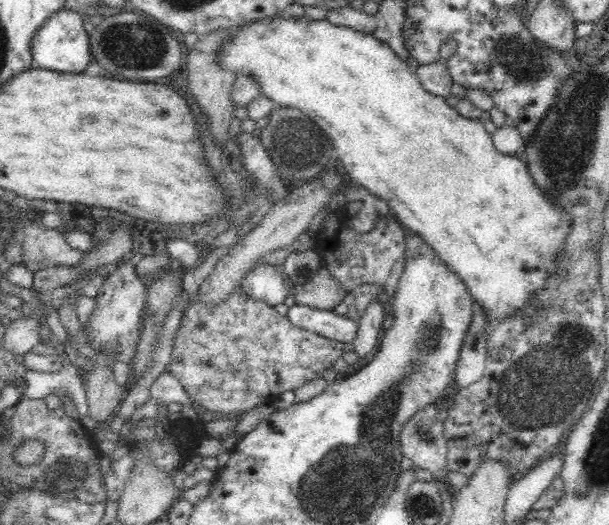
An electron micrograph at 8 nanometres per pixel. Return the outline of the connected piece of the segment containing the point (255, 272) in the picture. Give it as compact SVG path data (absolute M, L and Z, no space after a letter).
M256 263L241 280L242 290L250 297L256 300L267 302L270 306L283 303L284 299L290 294L289 284L280 269L270 263Z

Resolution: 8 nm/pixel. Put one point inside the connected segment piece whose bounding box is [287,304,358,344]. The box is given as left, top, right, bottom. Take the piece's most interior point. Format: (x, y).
(326, 323)

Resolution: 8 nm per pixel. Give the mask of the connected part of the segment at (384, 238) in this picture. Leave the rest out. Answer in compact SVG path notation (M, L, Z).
M345 209L330 211L323 219L323 228L315 238L315 251L321 256L322 264L335 278L345 292L356 286L369 284L382 286L387 296L392 299L396 286L402 276L405 262L405 227L391 212L380 218L371 231L358 233L350 226L351 216Z

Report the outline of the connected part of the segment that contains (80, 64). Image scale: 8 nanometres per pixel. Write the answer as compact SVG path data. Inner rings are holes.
M65 6L56 11L34 33L31 40L32 66L61 73L82 73L93 62L89 45L89 34L82 26L83 15L67 9Z

